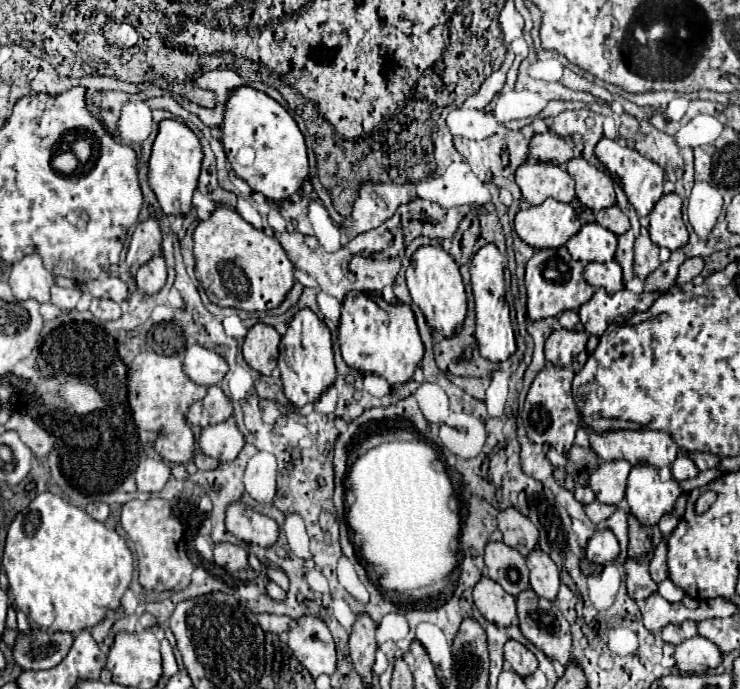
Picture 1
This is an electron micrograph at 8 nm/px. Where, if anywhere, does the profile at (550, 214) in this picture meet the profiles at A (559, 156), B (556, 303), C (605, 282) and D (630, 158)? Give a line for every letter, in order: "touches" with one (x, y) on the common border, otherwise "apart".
A: apart
B: touches (550, 247)
C: apart
D: apart

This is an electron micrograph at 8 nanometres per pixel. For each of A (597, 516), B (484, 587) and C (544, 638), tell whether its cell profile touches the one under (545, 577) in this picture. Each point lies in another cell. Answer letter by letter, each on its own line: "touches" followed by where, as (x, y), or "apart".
A: apart
B: apart
C: touches (540, 595)

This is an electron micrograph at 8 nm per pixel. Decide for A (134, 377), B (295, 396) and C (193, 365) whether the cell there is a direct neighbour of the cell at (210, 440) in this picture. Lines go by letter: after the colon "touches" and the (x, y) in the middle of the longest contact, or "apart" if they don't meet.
A: touches (196, 442)
B: apart
C: apart

